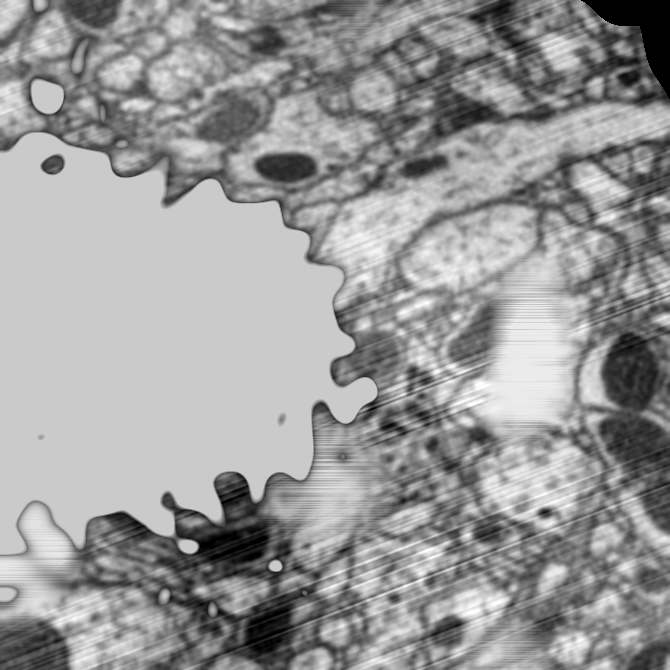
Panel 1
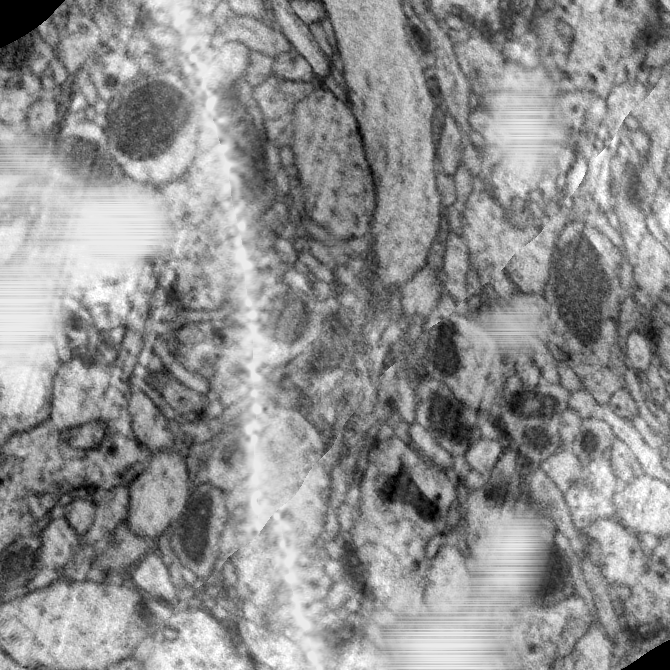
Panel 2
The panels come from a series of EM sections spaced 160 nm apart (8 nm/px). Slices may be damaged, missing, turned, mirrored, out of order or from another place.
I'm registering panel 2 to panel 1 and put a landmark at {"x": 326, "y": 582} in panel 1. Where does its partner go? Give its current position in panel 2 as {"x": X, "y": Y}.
{"x": 121, "y": 495}

